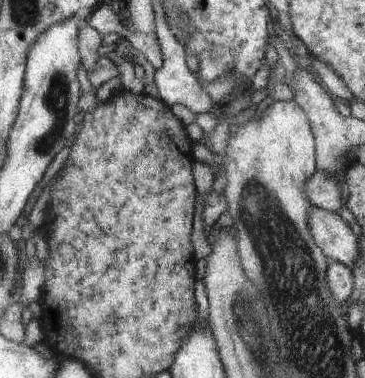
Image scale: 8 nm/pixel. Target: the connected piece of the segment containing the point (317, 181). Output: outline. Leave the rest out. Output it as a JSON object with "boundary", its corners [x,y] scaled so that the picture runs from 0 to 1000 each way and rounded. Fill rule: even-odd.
{"boundary":[[[866,452],[852,468],[844,468],[836,481],[836,516],[855,542],[888,553],[899,561],[926,563],[934,540],[932,484],[921,479],[921,466],[904,468],[890,455]]]}

